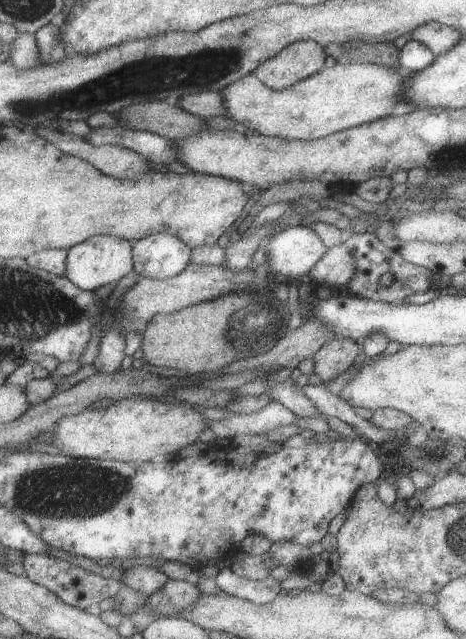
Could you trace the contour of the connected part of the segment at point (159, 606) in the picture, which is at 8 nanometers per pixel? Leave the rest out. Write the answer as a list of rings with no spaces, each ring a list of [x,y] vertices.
[[[170,579],[164,589],[149,596],[147,603],[150,605],[150,609],[154,609],[162,615],[174,616],[182,609],[194,605],[200,595],[202,592],[197,585],[188,581],[180,581],[180,579],[178,581]]]

